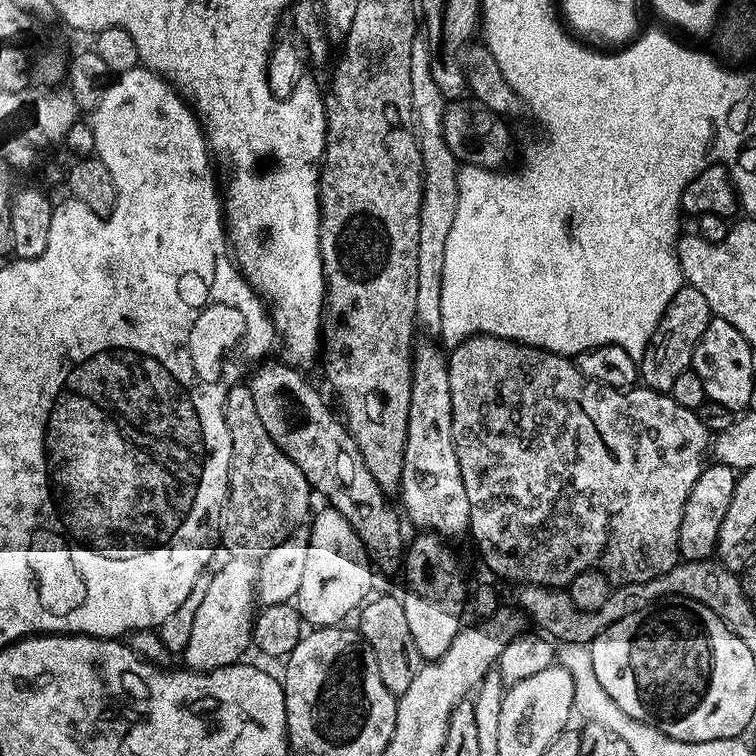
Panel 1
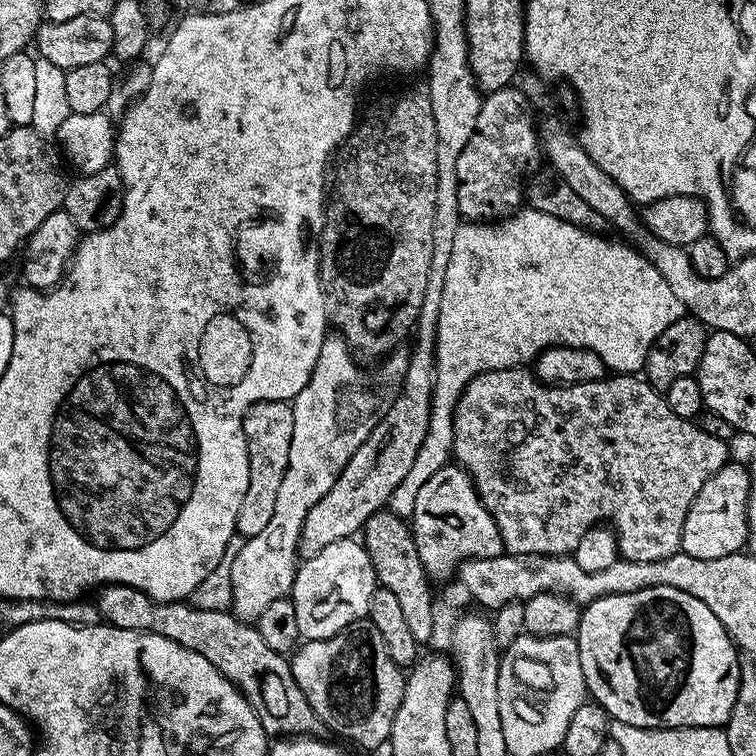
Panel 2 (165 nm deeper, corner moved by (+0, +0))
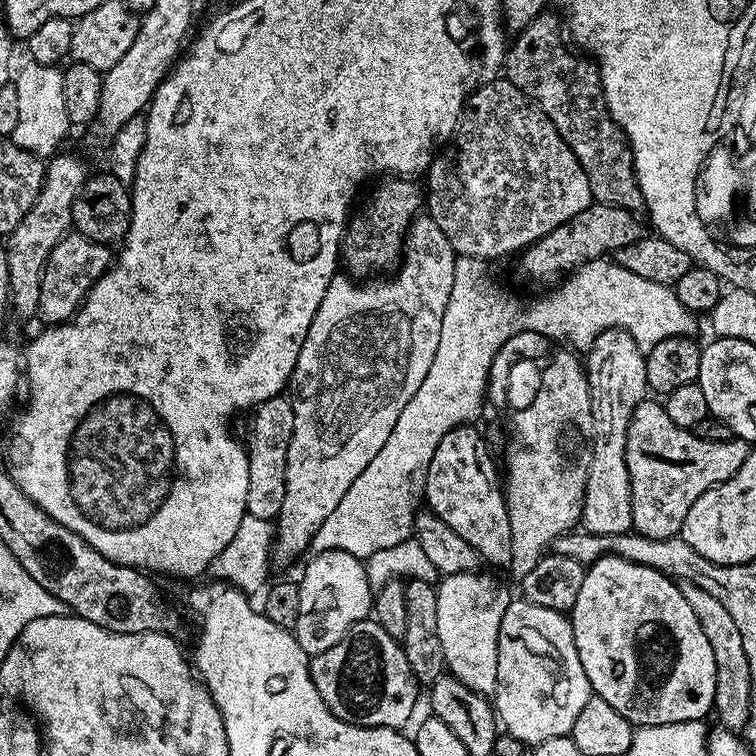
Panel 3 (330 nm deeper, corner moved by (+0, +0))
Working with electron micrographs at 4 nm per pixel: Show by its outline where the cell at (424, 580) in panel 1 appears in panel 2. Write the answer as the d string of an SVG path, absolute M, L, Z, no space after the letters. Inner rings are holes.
M455 462L445 464L442 470L438 470L438 474L433 474L422 485L422 490L418 490L418 498L414 502L414 510L410 517L410 531L418 546L418 558L422 558L422 566L432 582L451 581L457 575L460 565L468 560L505 555L502 534L494 518L490 518L486 506L482 506L480 495L476 493L467 470Z

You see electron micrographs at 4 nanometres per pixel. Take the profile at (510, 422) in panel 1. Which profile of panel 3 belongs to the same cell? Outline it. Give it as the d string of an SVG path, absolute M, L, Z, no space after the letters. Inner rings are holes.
M644 399L634 410L626 438L626 466L632 479L633 529L655 540L679 536L690 506L694 506L706 490L738 474L738 466L746 462L749 447L746 440L706 441L695 437L689 429L670 422L663 403Z

